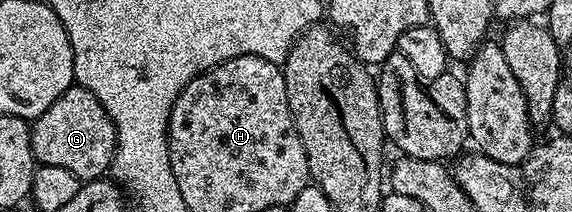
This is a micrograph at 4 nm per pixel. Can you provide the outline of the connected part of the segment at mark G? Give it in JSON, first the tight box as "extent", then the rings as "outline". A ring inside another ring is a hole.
{"extent":[30,83,116,183],"outline":[[[75,83],[71,85],[62,96],[54,99],[54,103],[50,103],[50,107],[46,107],[46,111],[42,111],[42,115],[34,118],[30,128],[32,154],[36,156],[39,164],[66,167],[66,171],[71,171],[81,183],[101,180],[111,170],[112,160],[116,154],[116,128],[110,115],[106,115],[106,107],[102,107],[102,103],[94,99],[94,95],[86,91],[86,87]]]}

